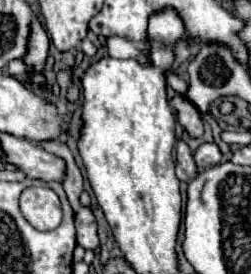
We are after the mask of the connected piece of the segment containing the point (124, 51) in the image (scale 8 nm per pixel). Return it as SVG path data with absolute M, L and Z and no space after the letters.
M118 36L108 38L108 54L112 58L134 58L140 64L150 64L138 44L134 44L134 42L126 40L126 38L118 38Z

